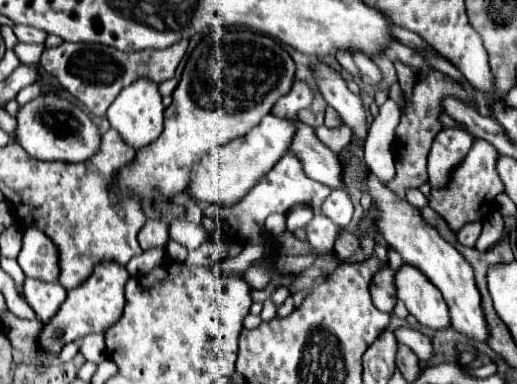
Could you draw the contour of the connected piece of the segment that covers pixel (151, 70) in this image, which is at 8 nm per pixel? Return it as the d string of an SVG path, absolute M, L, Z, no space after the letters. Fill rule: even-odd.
M183 38L181 42L165 48L165 50L139 50L139 52L121 52L111 46L101 44L71 44L61 42L55 48L45 48L41 56L43 70L59 82L69 94L73 94L79 102L83 102L93 116L105 118L107 108L119 96L119 92L139 78L147 78L155 84L161 84L175 76L175 70L187 50L189 40Z

